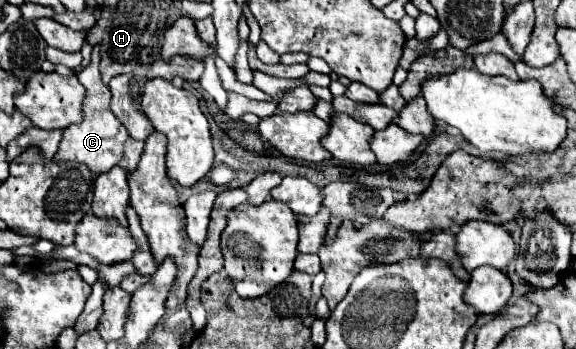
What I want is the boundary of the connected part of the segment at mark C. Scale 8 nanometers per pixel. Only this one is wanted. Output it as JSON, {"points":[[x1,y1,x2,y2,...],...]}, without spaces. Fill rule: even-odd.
{"points":[[93,47,91,63,77,75,77,79,85,87,83,121,79,125,67,127,67,131,63,131,63,139,59,143,59,151,53,157,53,161,55,163,71,161,71,163,77,163,77,165,87,165,91,173,101,175,101,173,109,171,111,167,115,167,123,159,123,143,125,143,125,139,129,135,127,135,127,129,119,123,119,119,115,119,115,115,109,109,111,91,101,81,101,73,99,73,99,47]]}

